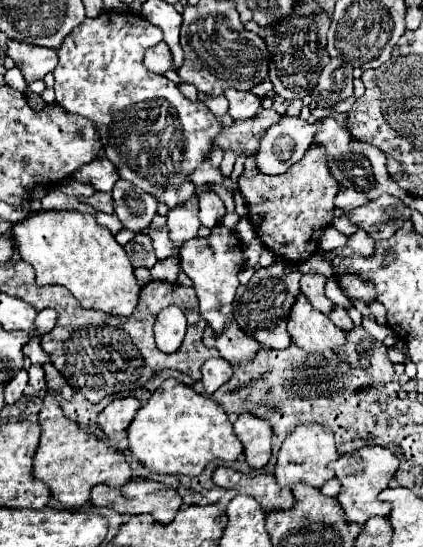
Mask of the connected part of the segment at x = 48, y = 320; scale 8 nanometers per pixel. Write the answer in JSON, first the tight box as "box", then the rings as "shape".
{"box":[35,309,57,333],"shape":[[[43,309],[43,311],[39,311],[39,315],[35,319],[35,325],[37,325],[39,331],[49,333],[49,329],[55,327],[55,319],[57,319],[57,313],[53,313],[51,309]]]}

